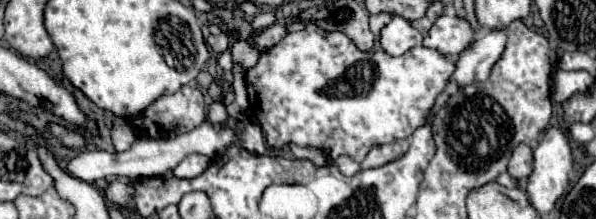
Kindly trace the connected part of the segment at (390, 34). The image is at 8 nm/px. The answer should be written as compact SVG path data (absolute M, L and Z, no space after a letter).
M393 17L379 35L379 43L389 55L403 55L411 47L421 45L421 41L423 35L403 17Z

